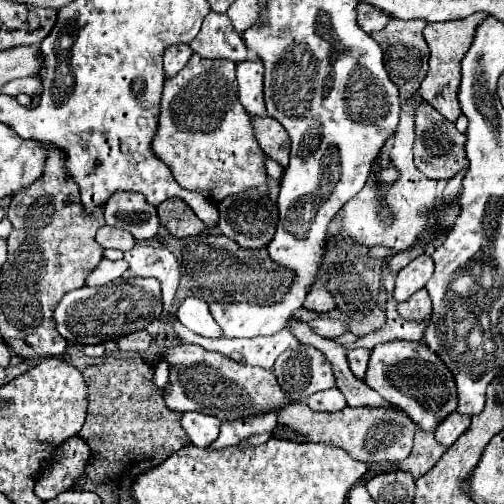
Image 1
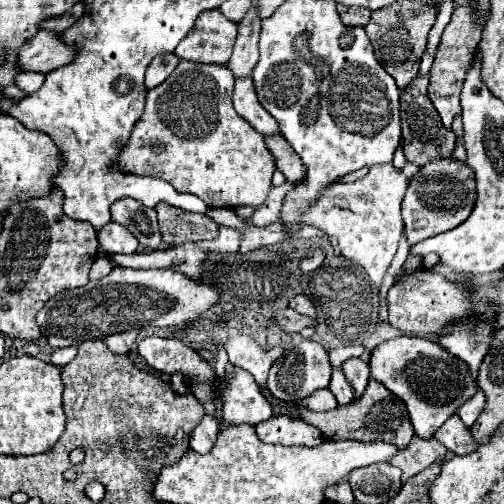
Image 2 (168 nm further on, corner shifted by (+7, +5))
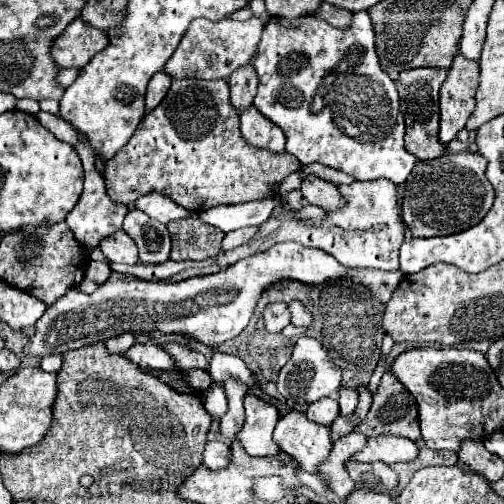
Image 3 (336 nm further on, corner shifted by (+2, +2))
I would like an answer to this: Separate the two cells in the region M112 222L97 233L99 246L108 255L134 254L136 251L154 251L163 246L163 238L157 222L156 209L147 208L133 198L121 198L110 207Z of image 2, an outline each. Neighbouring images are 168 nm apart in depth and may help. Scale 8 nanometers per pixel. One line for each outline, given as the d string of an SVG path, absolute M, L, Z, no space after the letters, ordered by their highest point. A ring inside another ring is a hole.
M121 198L110 207L112 221L127 228L137 238L142 250L154 251L163 246L156 209L147 208L133 198Z
M114 221L100 229L97 240L108 255L134 254L141 249L137 238L127 228Z

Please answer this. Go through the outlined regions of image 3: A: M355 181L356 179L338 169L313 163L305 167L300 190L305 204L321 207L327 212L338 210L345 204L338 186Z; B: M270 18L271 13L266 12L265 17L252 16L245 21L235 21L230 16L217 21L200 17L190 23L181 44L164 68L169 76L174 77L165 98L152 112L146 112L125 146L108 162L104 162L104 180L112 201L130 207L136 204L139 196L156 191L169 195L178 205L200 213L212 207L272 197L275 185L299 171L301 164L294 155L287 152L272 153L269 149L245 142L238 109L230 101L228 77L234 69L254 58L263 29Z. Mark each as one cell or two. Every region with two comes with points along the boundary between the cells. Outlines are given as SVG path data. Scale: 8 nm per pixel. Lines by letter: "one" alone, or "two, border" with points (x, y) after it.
A: two, border (305, 173), (316, 174), (337, 186)
B: two, border (174, 78), (198, 77), (206, 79), (224, 78), (227, 80)

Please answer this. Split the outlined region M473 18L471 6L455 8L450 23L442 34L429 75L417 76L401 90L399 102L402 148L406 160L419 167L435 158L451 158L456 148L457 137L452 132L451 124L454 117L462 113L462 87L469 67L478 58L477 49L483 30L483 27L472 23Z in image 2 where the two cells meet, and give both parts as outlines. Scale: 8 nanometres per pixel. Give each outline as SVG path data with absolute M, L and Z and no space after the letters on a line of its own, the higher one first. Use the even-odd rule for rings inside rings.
M472 7L455 8L450 23L442 34L441 41L434 55L432 66L429 70L430 83L428 85L428 96L434 104L434 108L440 115L444 128L451 129L455 116L462 113L461 91L466 79L469 67L474 59L478 58L477 49L482 36L483 27L478 27L472 23L474 14Z
M430 75L417 76L408 83L408 86L401 90L400 102L400 121L401 121L401 140L404 156L408 162L419 167L427 162L432 162L435 158L451 158L456 148L457 137L452 129L444 128L440 115L434 108L434 104L428 96L428 85Z

